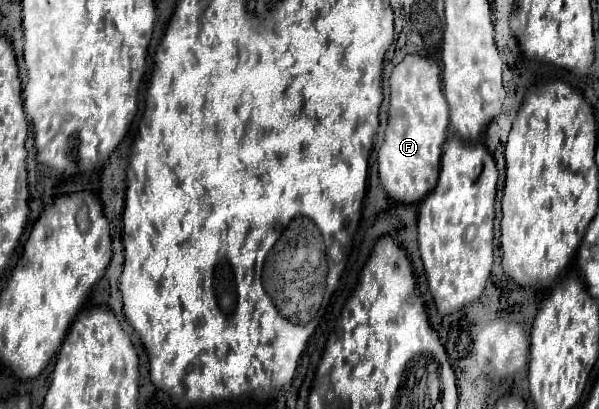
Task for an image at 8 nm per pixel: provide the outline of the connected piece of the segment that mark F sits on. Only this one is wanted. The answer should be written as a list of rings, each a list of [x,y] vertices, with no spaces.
[[[407,55],[391,79],[389,125],[379,149],[379,179],[389,197],[401,203],[421,201],[437,183],[441,147],[449,137],[449,107],[441,89],[439,65],[421,55]]]

